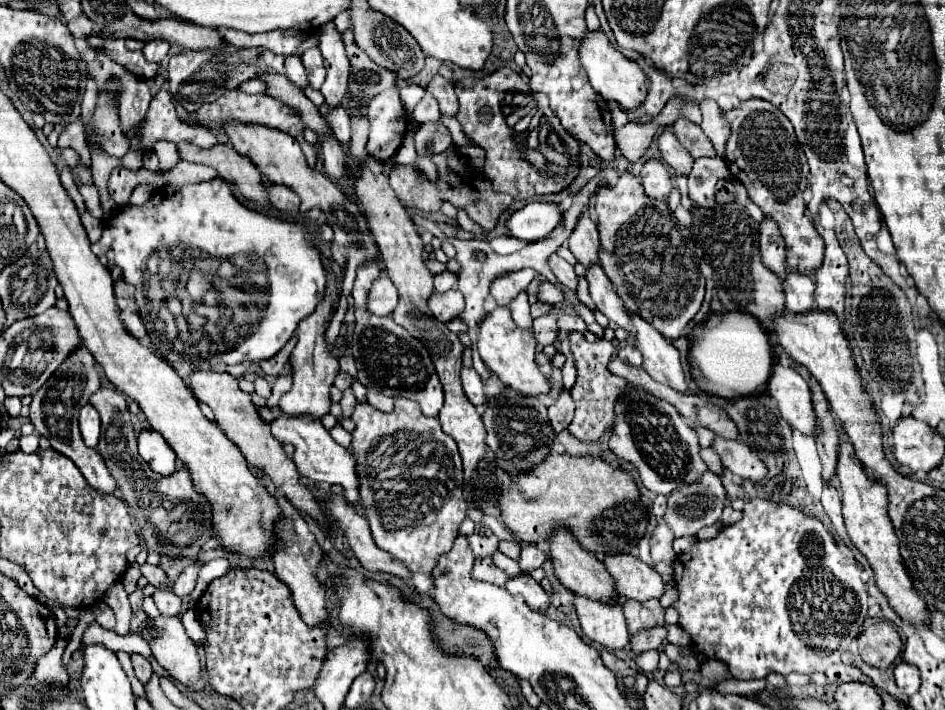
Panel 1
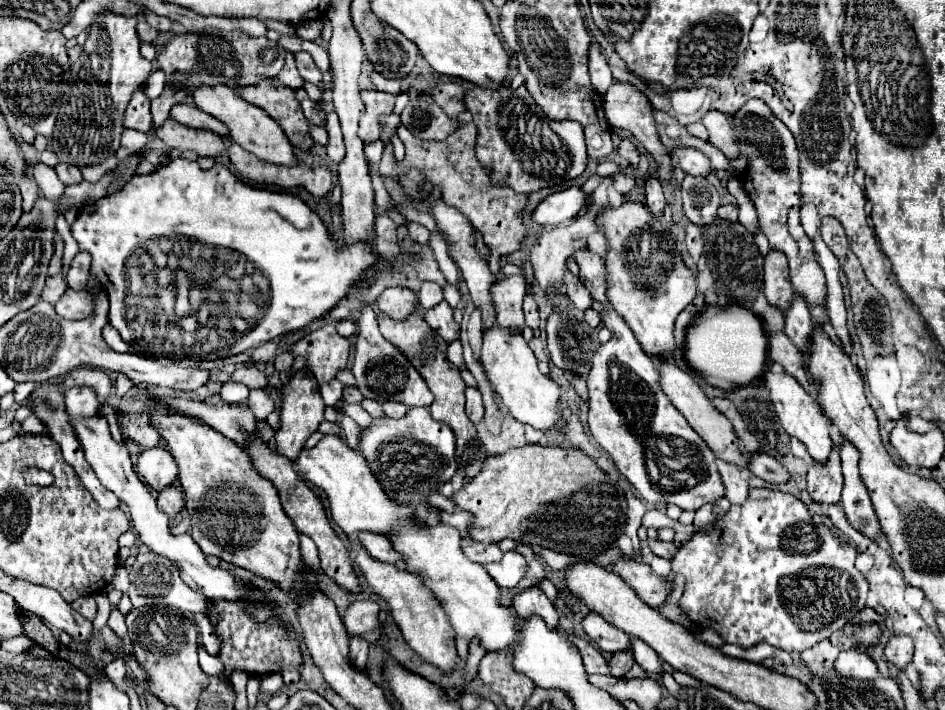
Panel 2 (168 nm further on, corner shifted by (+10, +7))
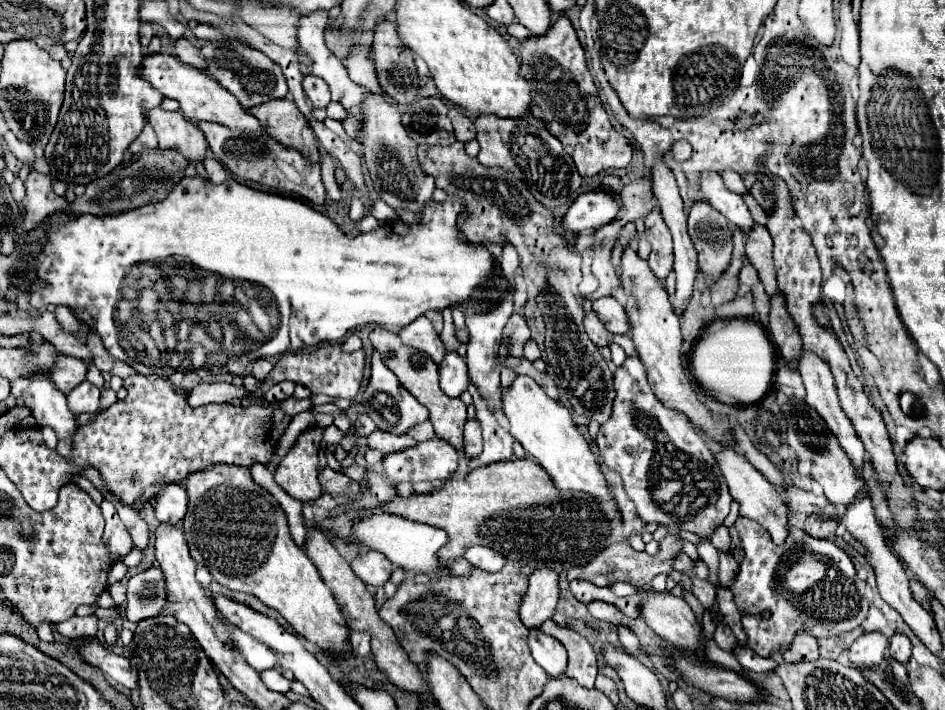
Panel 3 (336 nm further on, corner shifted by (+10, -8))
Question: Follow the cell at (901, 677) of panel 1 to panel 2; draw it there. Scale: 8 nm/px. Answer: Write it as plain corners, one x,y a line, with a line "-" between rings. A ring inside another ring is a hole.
894,634
894,636
888,640
884,654
886,654
886,658
888,658
894,666
904,668
904,666
912,660
912,654
914,654
912,638
910,638
910,636
904,636
904,634

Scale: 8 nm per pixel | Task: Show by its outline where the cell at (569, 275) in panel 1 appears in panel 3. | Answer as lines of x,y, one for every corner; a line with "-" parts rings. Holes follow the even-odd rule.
586,313
584,315
584,331
596,345
608,345
608,331
600,323
596,313

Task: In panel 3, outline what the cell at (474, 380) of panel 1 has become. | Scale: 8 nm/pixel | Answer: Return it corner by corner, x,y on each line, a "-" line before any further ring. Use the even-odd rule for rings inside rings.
466,419
464,425
464,455
466,457
476,457
482,453
482,429
480,429
480,421
474,419

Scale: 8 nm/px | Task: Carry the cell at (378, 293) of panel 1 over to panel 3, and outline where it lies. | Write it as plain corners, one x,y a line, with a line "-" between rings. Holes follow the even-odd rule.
424,315
420,319
416,319
416,323
410,323
408,327
400,329
398,337
402,339
404,345
428,353
436,363
440,363
444,357
444,351
446,351
444,343
442,343
440,335
434,331
432,323

